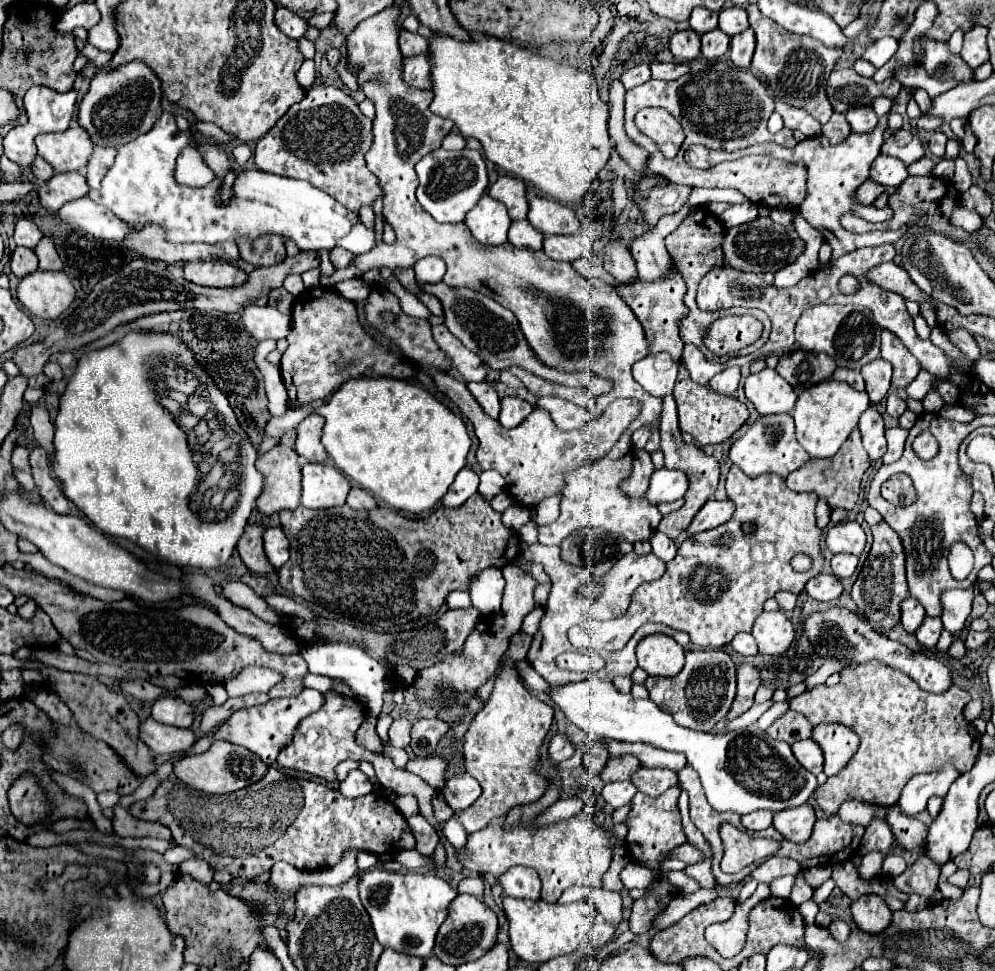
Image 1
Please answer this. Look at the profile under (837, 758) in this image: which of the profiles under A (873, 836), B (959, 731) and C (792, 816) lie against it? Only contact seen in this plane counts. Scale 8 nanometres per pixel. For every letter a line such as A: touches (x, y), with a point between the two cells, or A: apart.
A: apart
B: touches (853, 732)
C: apart

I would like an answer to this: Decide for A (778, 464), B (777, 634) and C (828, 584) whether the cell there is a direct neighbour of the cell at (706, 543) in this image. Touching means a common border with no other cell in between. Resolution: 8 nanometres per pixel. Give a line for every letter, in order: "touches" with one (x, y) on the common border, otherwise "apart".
A: touches (759, 475)
B: touches (754, 621)
C: touches (809, 579)

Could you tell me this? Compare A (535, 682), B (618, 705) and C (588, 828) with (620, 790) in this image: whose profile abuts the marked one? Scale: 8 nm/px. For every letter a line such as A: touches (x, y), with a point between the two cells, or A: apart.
A: apart
B: apart
C: apart

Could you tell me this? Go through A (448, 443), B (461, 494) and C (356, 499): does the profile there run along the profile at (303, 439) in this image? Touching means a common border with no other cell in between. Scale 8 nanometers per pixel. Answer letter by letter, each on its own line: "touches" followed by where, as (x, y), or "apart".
A: touches (321, 431)
B: apart
C: apart

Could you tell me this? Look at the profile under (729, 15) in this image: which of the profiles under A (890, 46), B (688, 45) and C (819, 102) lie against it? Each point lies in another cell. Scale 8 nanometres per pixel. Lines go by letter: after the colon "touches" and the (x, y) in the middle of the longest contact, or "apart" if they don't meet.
A: apart
B: apart
C: touches (747, 16)

